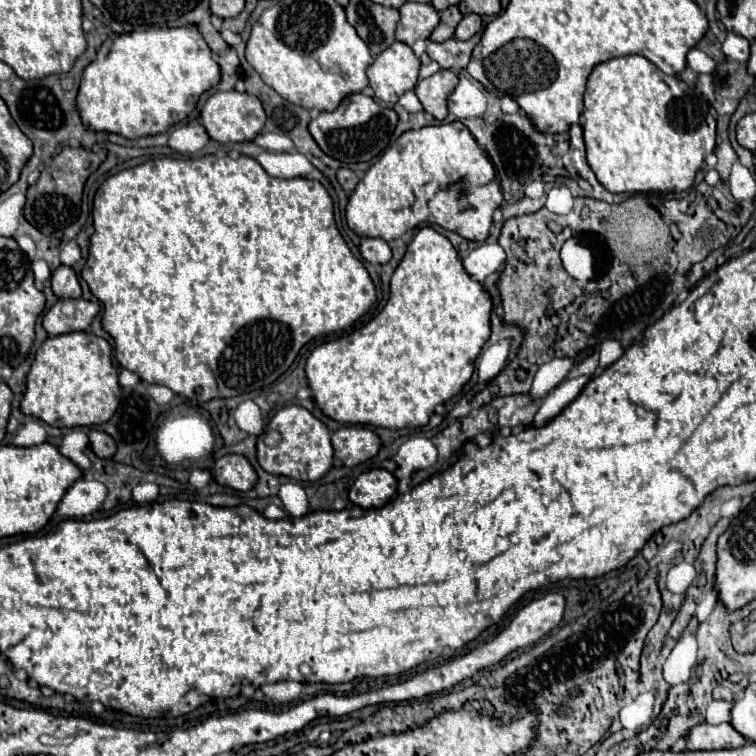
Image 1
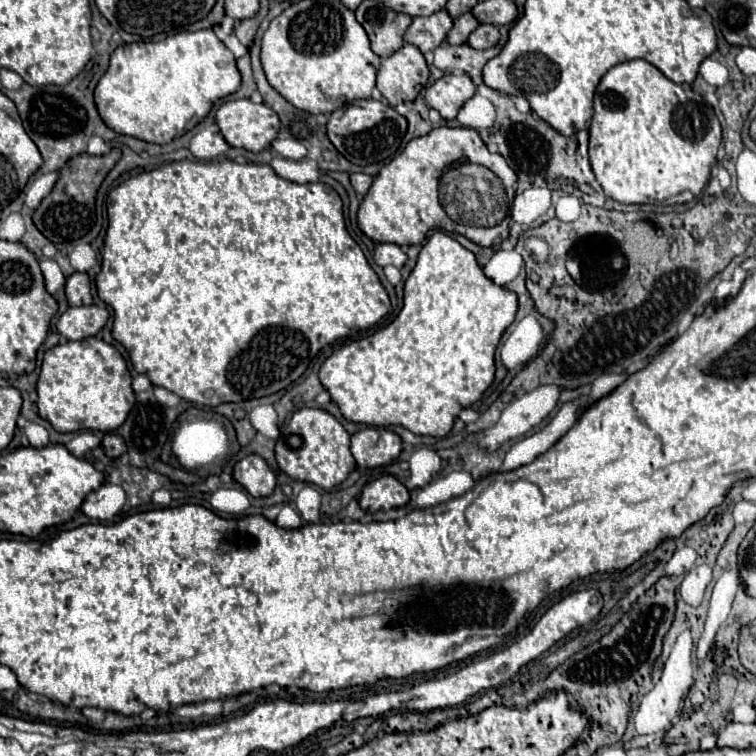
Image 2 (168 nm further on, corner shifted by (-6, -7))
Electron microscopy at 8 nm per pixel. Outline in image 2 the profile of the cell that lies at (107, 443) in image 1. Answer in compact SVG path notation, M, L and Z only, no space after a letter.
M108 433L102 439L102 447L106 451L108 457L120 457L126 453L126 443L122 441L122 437L118 437L116 433Z

